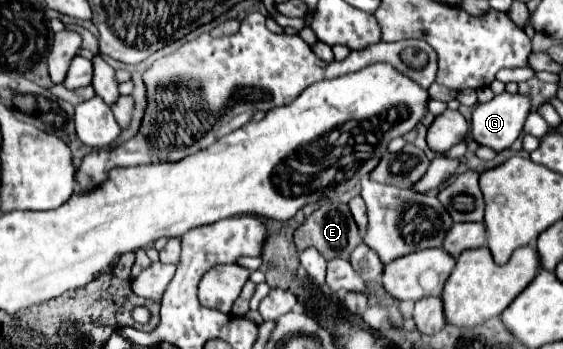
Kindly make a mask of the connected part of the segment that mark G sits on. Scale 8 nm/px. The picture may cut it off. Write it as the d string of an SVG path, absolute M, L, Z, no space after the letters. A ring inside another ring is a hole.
M500 93L488 103L474 107L470 135L480 145L496 151L508 149L522 133L524 121L532 111L532 99L524 93Z

